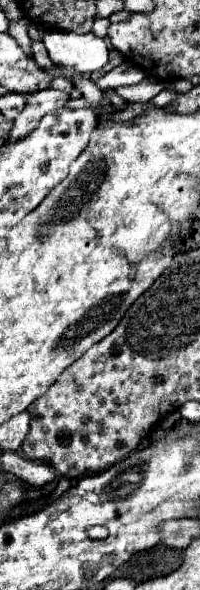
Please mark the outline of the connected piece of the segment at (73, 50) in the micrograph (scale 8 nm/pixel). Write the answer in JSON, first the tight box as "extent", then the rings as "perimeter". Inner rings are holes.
{"extent":[44,31,108,75],"perimeter":[[[48,31],[44,35],[44,45],[54,65],[72,67],[84,75],[102,69],[108,61],[106,41],[94,33],[74,35],[66,31]]]}

